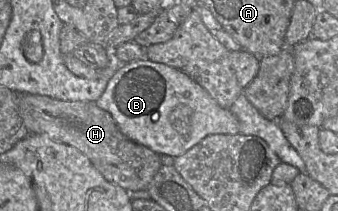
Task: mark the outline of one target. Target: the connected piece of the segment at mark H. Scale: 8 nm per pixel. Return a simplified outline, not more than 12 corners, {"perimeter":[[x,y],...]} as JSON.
{"perimeter":[[18,93],[29,134],[77,148],[107,181],[146,190],[163,165],[94,101]]}

